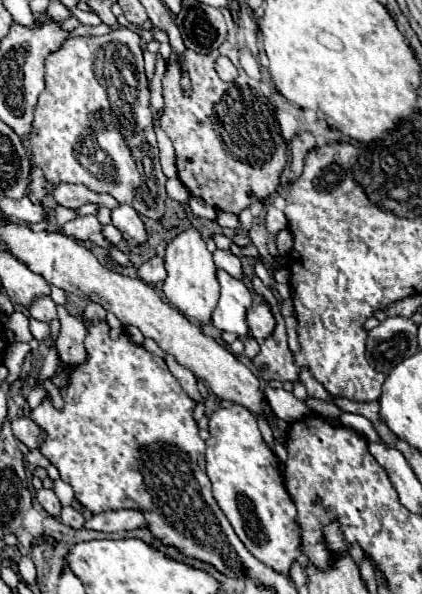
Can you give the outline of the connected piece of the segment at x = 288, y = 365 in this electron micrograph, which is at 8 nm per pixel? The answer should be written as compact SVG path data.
M255 276L253 278L255 290L265 298L265 302L273 308L273 314L277 318L277 326L273 334L261 342L261 352L253 358L253 364L263 380L281 380L281 382L297 382L301 368L293 360L293 352L287 346L287 334L281 310L275 302L273 292Z

